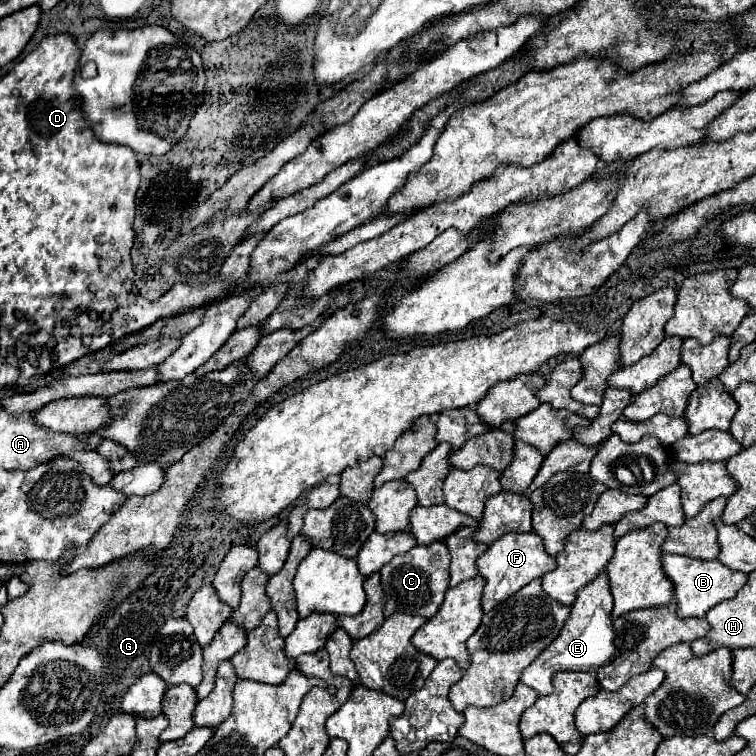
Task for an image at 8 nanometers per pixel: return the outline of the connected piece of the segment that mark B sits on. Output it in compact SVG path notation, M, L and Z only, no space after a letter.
M663 555L663 569L675 585L675 601L679 617L705 617L705 613L725 599L733 599L745 585L747 575L725 567L721 561L701 561L683 555Z

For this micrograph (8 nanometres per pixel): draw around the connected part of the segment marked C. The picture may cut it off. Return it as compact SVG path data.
M443 541L425 547L415 545L411 551L393 557L393 561L381 569L381 587L387 599L385 617L391 617L393 613L409 613L431 619L439 611L449 587L449 561L451 557Z

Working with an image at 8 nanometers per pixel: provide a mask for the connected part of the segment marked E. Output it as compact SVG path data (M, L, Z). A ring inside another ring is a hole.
M605 571L599 573L599 577L585 585L577 593L577 601L573 603L571 615L559 633L559 637L541 653L521 675L521 681L535 689L539 695L549 695L553 685L551 677L557 671L597 671L599 667L607 665L609 659L615 657L615 633L611 625L611 609L613 609L613 597L609 591L609 577Z

